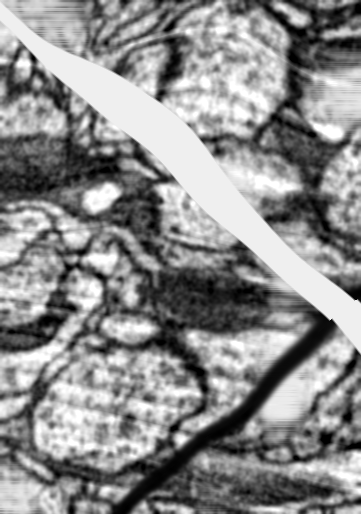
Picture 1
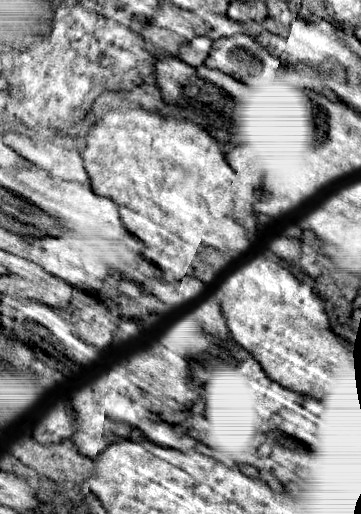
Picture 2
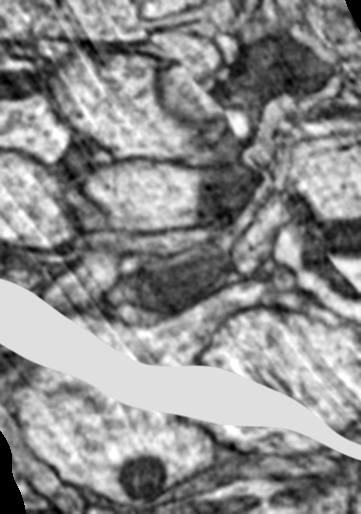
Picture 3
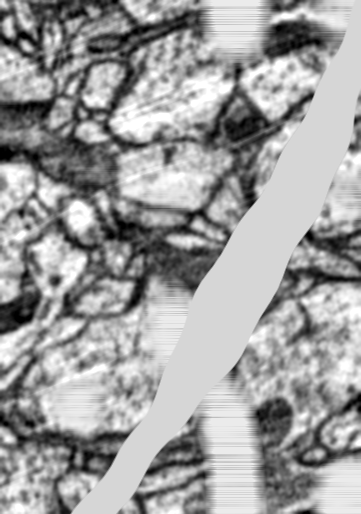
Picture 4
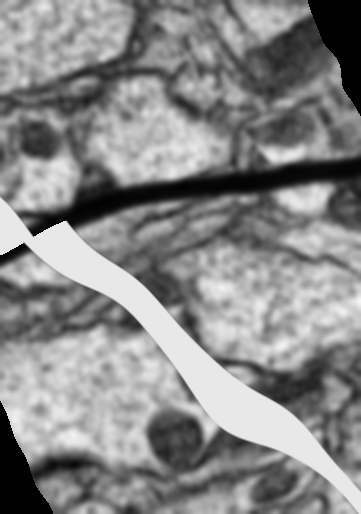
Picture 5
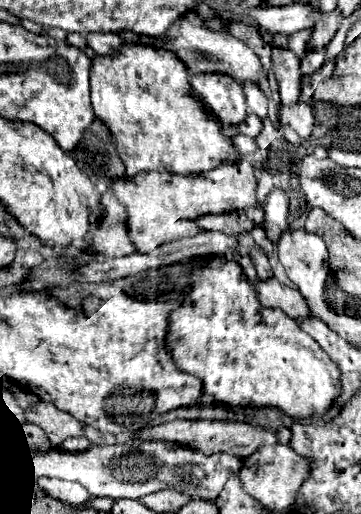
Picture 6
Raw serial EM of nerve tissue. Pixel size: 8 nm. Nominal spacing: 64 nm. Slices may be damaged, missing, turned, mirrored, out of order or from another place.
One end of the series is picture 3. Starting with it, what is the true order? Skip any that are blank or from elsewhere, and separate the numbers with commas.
3, 1, 4, 6, 5, 2

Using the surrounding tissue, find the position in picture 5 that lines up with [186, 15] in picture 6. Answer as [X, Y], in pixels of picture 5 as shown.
[141, 24]

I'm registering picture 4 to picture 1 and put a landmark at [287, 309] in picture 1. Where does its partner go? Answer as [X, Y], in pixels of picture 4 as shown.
[293, 286]

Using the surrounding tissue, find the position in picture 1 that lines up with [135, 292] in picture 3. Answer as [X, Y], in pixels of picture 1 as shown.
[263, 300]

